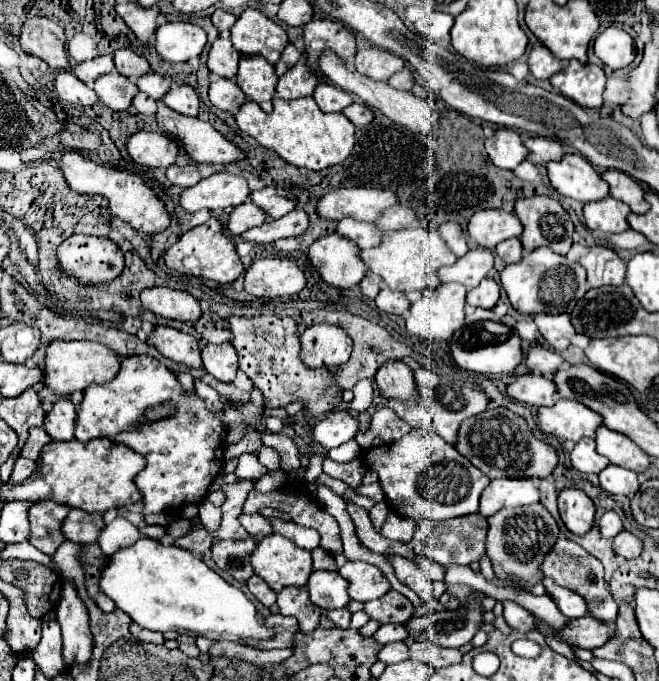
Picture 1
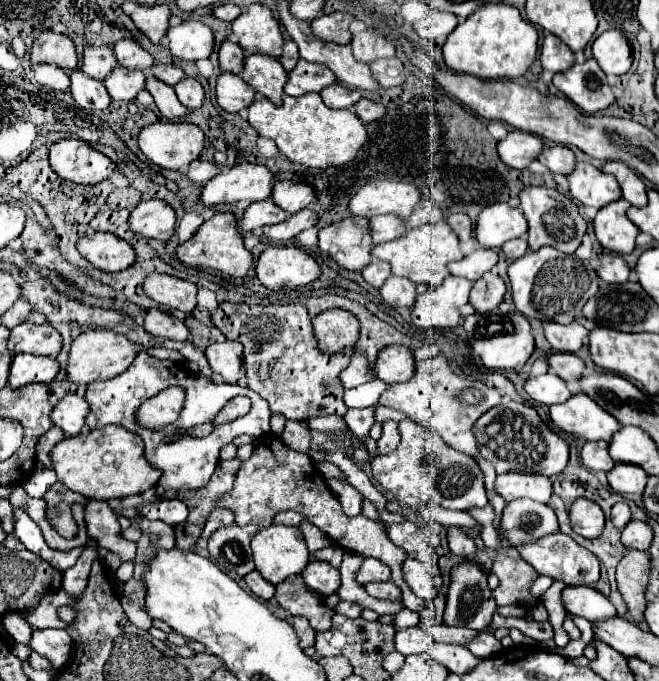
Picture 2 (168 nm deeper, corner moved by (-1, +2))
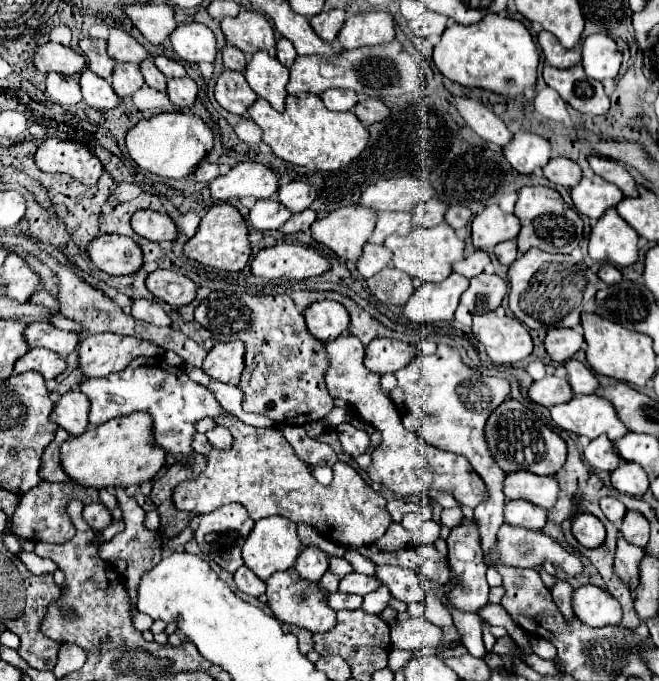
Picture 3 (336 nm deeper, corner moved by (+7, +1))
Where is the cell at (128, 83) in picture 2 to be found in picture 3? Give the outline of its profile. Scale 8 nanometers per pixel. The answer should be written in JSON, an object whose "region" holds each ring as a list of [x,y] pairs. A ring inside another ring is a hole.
{"region":[[[131,62],[117,64],[111,84],[115,88],[115,94],[119,94],[119,98],[131,96],[135,90],[143,86],[143,74],[139,70],[139,64],[131,64]]]}

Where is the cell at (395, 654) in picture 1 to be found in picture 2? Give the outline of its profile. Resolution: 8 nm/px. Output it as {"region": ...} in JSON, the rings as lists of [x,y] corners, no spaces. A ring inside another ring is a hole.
{"region":[[[411,627],[411,629],[401,629],[395,635],[395,649],[401,655],[413,655],[413,653],[423,653],[433,645],[431,635],[421,629],[421,627]]]}

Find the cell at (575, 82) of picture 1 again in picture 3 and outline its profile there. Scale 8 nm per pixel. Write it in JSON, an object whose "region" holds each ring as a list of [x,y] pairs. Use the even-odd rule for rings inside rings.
{"region":[[[553,66],[543,68],[543,80],[547,86],[559,92],[559,96],[583,114],[607,114],[609,98],[603,92],[603,84],[589,80],[581,66],[559,70]]]}

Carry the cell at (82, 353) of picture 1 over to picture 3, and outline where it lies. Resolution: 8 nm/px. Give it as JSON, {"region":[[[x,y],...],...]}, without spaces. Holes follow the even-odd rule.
{"region":[[[111,332],[87,336],[79,344],[79,364],[87,378],[99,378],[111,372],[119,372],[133,358],[155,354],[157,356],[165,354],[165,350],[147,340],[139,340],[133,336],[119,336]]]}

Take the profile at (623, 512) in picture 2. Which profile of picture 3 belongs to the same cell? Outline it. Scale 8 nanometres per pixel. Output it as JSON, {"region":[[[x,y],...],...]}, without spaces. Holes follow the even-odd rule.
{"region":[[[613,496],[601,498],[601,510],[605,512],[605,516],[607,516],[611,522],[619,522],[619,520],[625,516],[625,512],[627,512],[627,508],[623,506],[623,502],[617,500],[617,498],[613,498]]]}

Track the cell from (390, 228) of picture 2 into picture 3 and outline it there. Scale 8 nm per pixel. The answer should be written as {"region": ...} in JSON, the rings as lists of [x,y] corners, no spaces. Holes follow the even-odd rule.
{"region":[[[379,212],[377,226],[375,226],[369,242],[383,244],[385,238],[391,236],[391,234],[407,236],[411,232],[411,228],[427,228],[427,226],[415,226],[415,224],[411,224],[411,220],[413,220],[411,212]]]}

